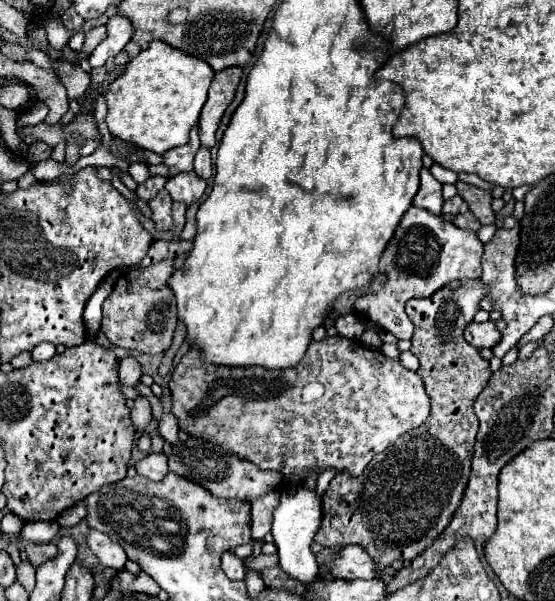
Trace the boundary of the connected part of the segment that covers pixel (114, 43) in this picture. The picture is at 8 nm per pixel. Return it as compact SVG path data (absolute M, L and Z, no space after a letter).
M111 16L107 22L107 38L89 56L91 68L101 68L109 58L115 58L131 40L133 28L123 16Z

